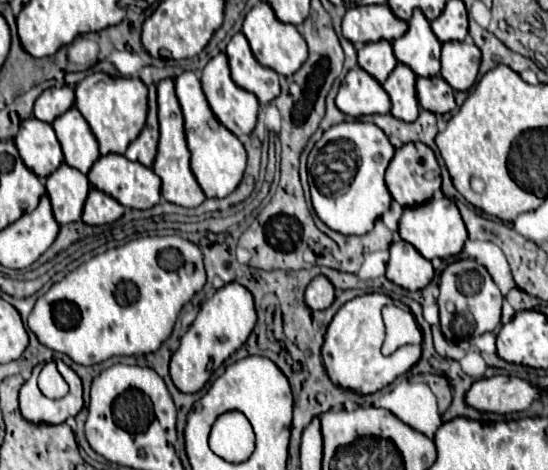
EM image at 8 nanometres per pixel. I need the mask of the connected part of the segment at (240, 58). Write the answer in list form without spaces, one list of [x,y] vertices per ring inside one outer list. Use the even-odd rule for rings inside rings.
[[[242,32],[232,36],[232,40],[226,48],[226,54],[230,60],[232,80],[240,88],[256,94],[256,98],[262,106],[266,106],[280,94],[280,76],[274,70],[262,66],[254,58],[250,44]]]

